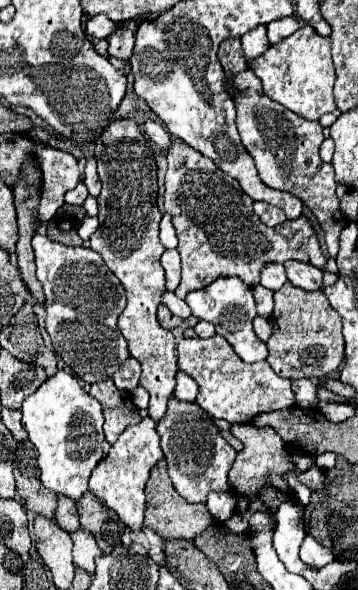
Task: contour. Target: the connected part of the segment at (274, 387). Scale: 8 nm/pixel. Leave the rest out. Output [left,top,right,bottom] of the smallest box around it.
[177,335,295,423]

